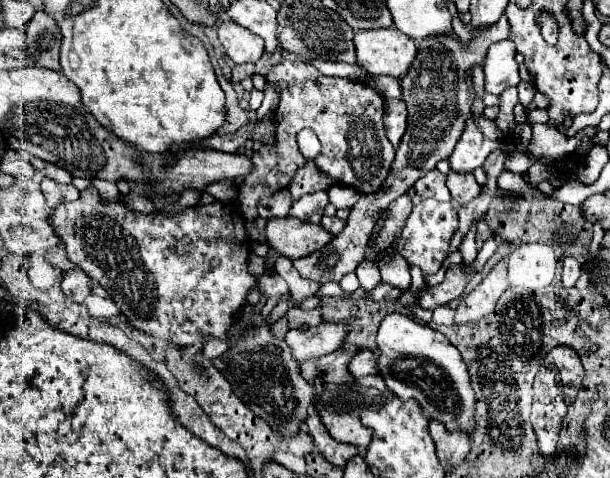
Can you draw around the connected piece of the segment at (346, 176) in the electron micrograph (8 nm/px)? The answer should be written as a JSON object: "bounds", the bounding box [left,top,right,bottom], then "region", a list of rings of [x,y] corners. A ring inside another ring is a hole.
{"bounds":[239,61,395,221],"region":[[[283,61],[273,65],[267,73],[267,85],[277,89],[279,105],[273,111],[277,125],[275,143],[263,145],[253,157],[255,173],[243,179],[239,189],[239,209],[247,221],[257,219],[257,203],[289,187],[291,179],[305,165],[305,159],[297,147],[297,133],[311,129],[321,141],[321,153],[315,157],[315,167],[331,179],[353,187],[357,193],[377,193],[395,161],[395,149],[389,143],[383,127],[383,97],[375,89],[359,81],[341,77],[327,77],[313,65],[303,61]],[[285,81],[287,87],[279,87]]]}

